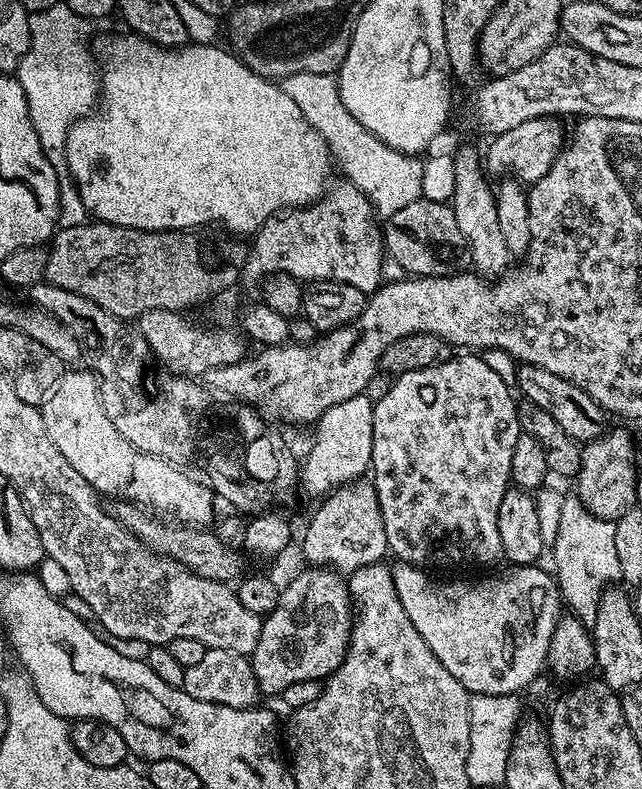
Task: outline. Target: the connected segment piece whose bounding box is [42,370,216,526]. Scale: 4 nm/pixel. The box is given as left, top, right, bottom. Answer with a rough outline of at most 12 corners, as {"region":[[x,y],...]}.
{"region":[[65,371],[46,434],[101,497],[211,525],[213,489],[126,442],[95,375]]}

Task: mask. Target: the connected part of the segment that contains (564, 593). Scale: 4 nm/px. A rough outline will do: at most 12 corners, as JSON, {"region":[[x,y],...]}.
{"region":[[575,494],[550,556],[563,603],[585,626],[620,580],[615,523]]}

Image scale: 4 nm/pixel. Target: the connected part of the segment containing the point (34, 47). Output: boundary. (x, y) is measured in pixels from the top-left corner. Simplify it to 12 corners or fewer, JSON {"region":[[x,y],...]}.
{"region":[[62,2],[31,13],[14,75],[58,178],[59,227],[90,217],[64,157],[98,104],[89,25]]}

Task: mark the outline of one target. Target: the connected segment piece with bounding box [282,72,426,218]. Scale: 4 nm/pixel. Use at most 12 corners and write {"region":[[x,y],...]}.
{"region":[[332,74],[282,81],[335,167],[391,218],[426,192],[426,164],[370,134]]}

